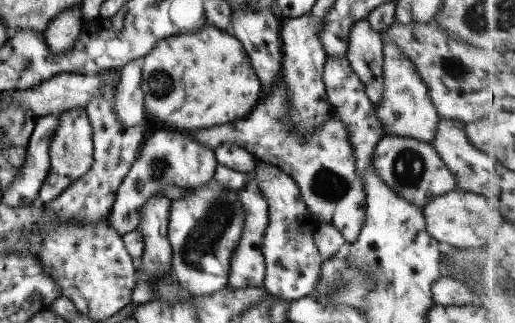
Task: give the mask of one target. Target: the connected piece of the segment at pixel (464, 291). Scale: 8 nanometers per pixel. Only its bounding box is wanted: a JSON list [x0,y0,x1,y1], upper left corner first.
[431,274,478,307]

